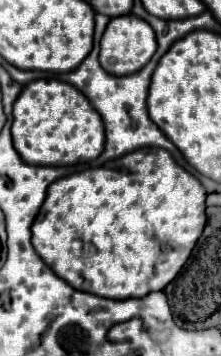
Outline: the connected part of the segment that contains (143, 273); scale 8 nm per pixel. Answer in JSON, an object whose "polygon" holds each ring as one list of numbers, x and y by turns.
{"polygon":[[141,148,99,168,55,180,31,226,31,242,43,262,75,290,109,300,143,298,147,292,163,290,189,260,205,228,205,196,201,182,181,168,167,150]]}

